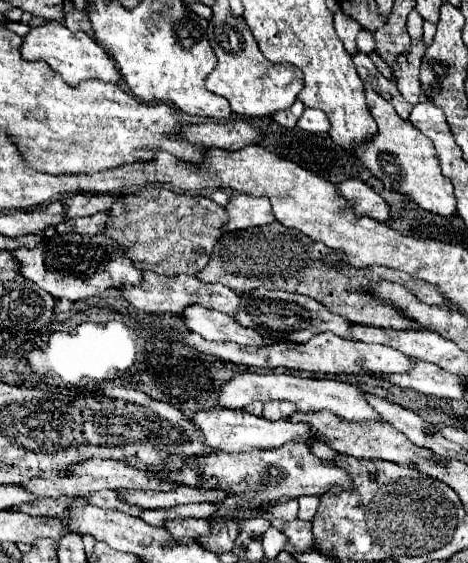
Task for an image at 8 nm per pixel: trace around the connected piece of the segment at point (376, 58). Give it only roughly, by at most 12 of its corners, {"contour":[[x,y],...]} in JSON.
{"contour":[[371,52],[369,58],[377,70],[391,80],[392,68],[377,52]]}

